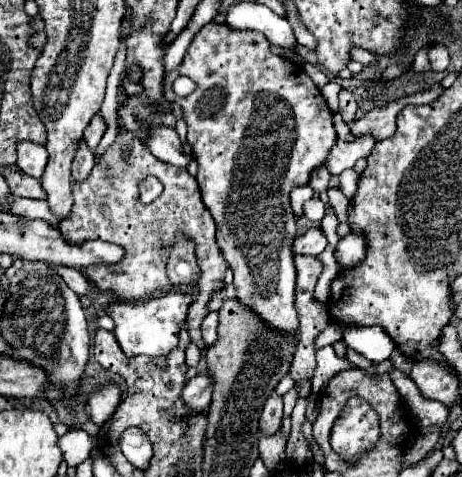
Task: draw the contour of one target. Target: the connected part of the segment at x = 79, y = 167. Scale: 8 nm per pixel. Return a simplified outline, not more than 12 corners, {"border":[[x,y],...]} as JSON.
{"border":[[80,142],[72,162],[74,182],[88,178],[94,166],[94,156]]}

